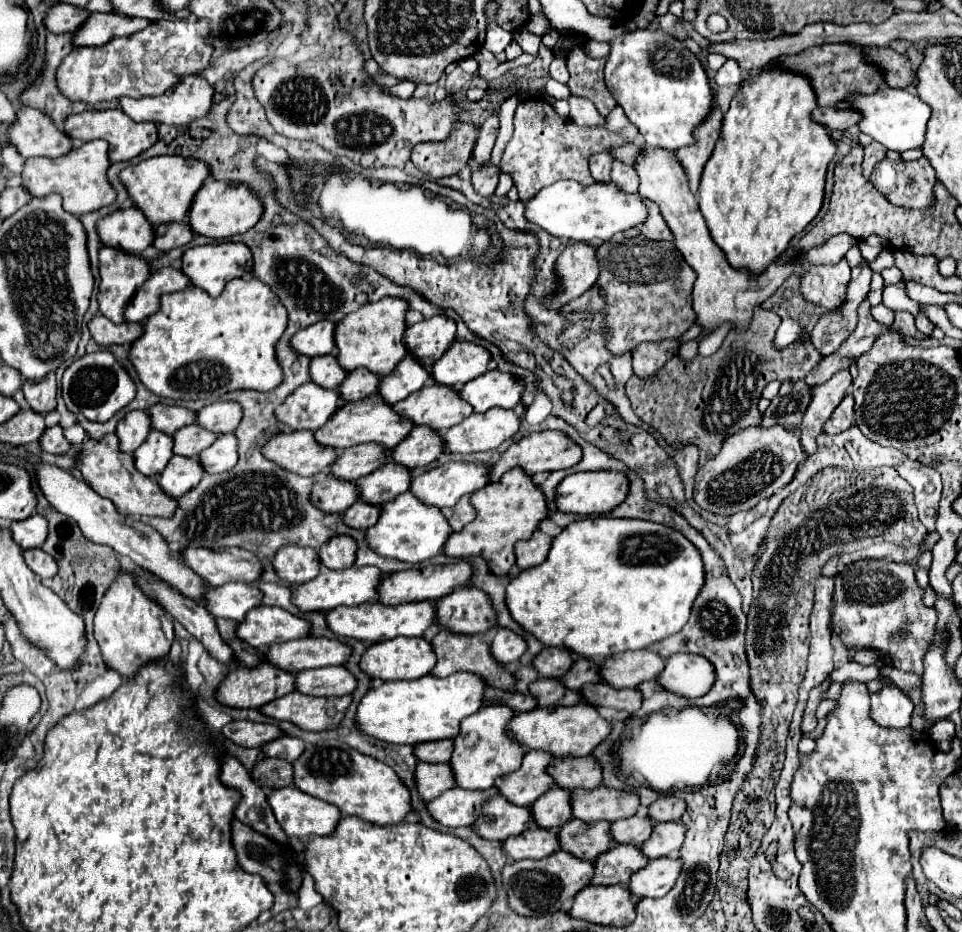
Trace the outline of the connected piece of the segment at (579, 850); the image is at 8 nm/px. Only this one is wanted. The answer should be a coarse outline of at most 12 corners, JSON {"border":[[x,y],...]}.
{"border":[[571,820],[559,828],[561,850],[595,860],[613,846],[611,824]]}

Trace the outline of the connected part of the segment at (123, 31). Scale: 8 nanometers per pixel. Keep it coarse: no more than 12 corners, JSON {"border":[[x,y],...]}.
{"border":[[91,14],[75,32],[73,46],[103,46],[131,36],[149,20]]}

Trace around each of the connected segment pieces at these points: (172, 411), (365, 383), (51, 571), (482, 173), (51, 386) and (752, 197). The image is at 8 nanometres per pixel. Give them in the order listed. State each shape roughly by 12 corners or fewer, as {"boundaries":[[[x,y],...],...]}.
{"boundaries":[[[155,404],[151,428],[173,436],[177,428],[195,422],[195,412]],[[355,368],[339,384],[345,402],[377,394],[379,380],[373,372]],[[41,548],[23,550],[25,564],[39,578],[53,578],[57,564]],[[493,164],[477,168],[471,180],[475,192],[491,198],[499,172]],[[55,372],[25,380],[23,392],[35,412],[55,410]],[[749,76],[697,196],[753,278],[821,208],[837,146],[803,76]]]}

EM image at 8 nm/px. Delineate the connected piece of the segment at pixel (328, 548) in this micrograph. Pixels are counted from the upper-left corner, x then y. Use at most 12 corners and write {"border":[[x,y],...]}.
{"border":[[335,536],[319,550],[319,560],[331,570],[351,568],[357,544]]}

